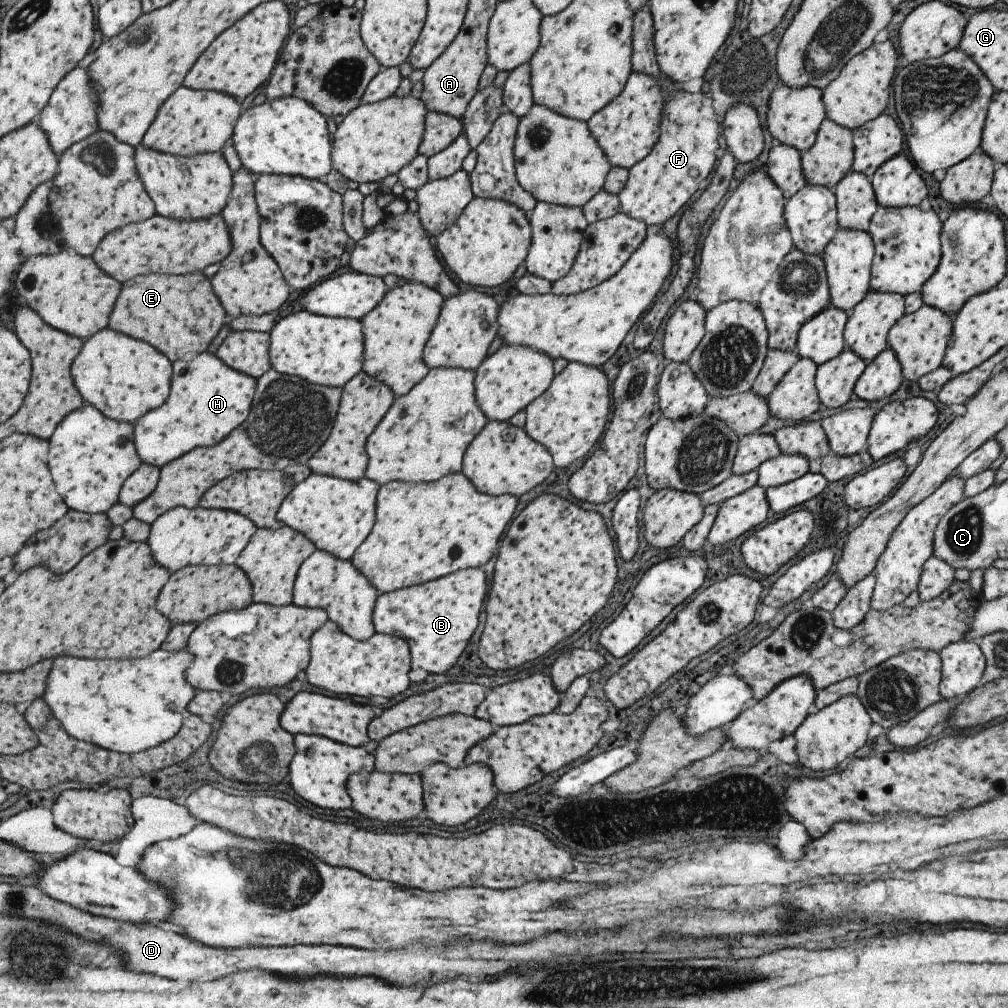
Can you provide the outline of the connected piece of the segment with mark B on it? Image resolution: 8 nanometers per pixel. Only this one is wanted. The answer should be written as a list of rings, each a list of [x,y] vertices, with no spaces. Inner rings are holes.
[[[480,567],[460,569],[424,584],[379,593],[373,610],[373,625],[376,633],[396,635],[407,641],[412,670],[448,673],[480,624],[479,610],[482,610],[484,596],[484,570]]]

